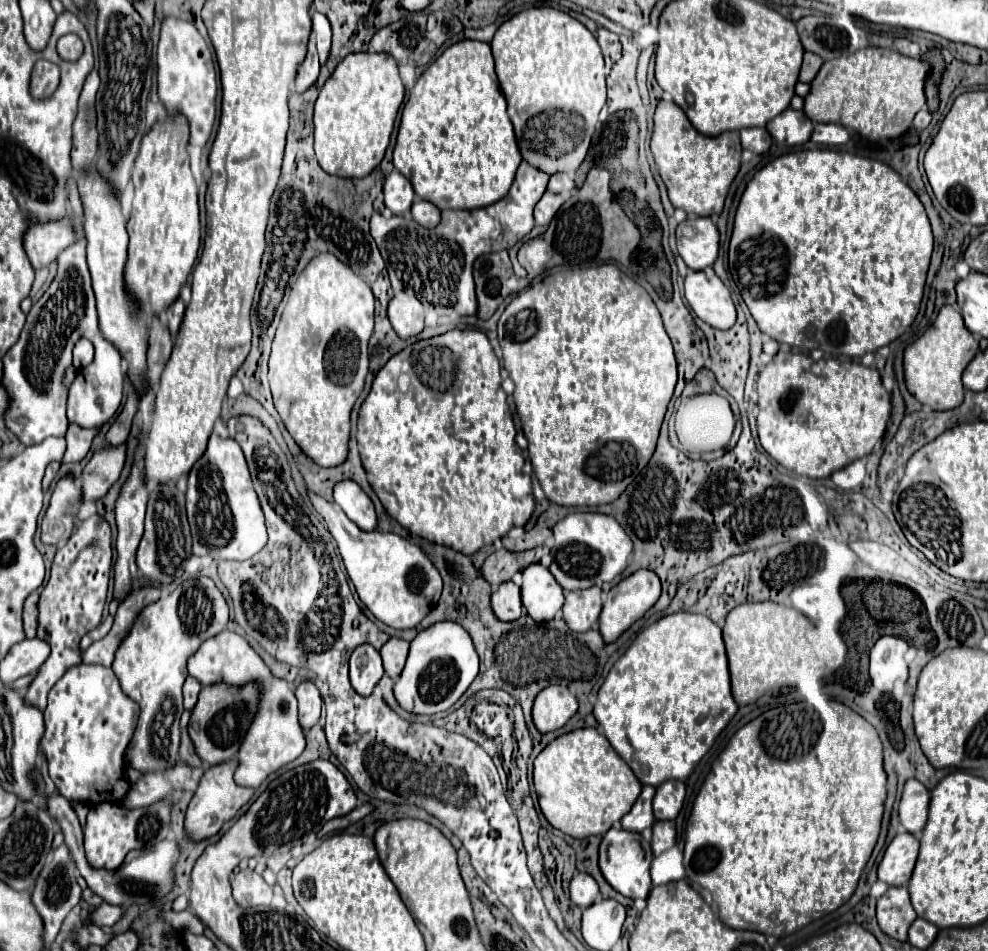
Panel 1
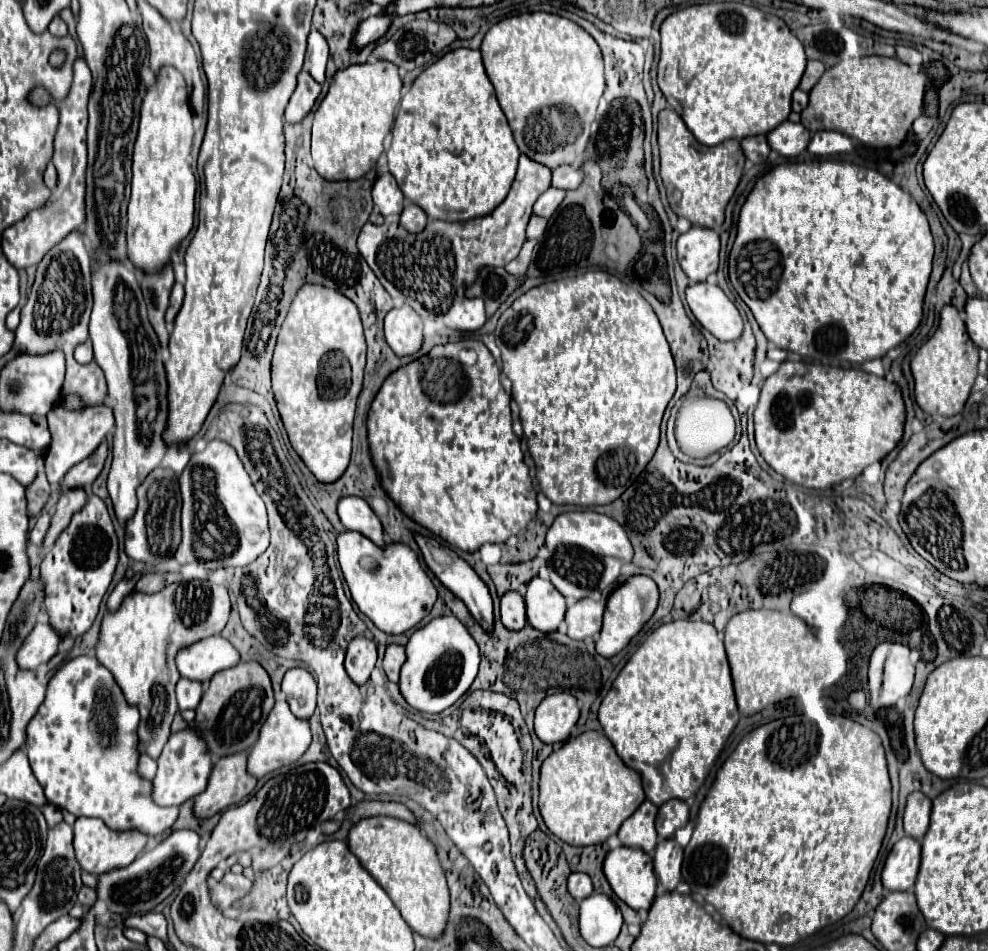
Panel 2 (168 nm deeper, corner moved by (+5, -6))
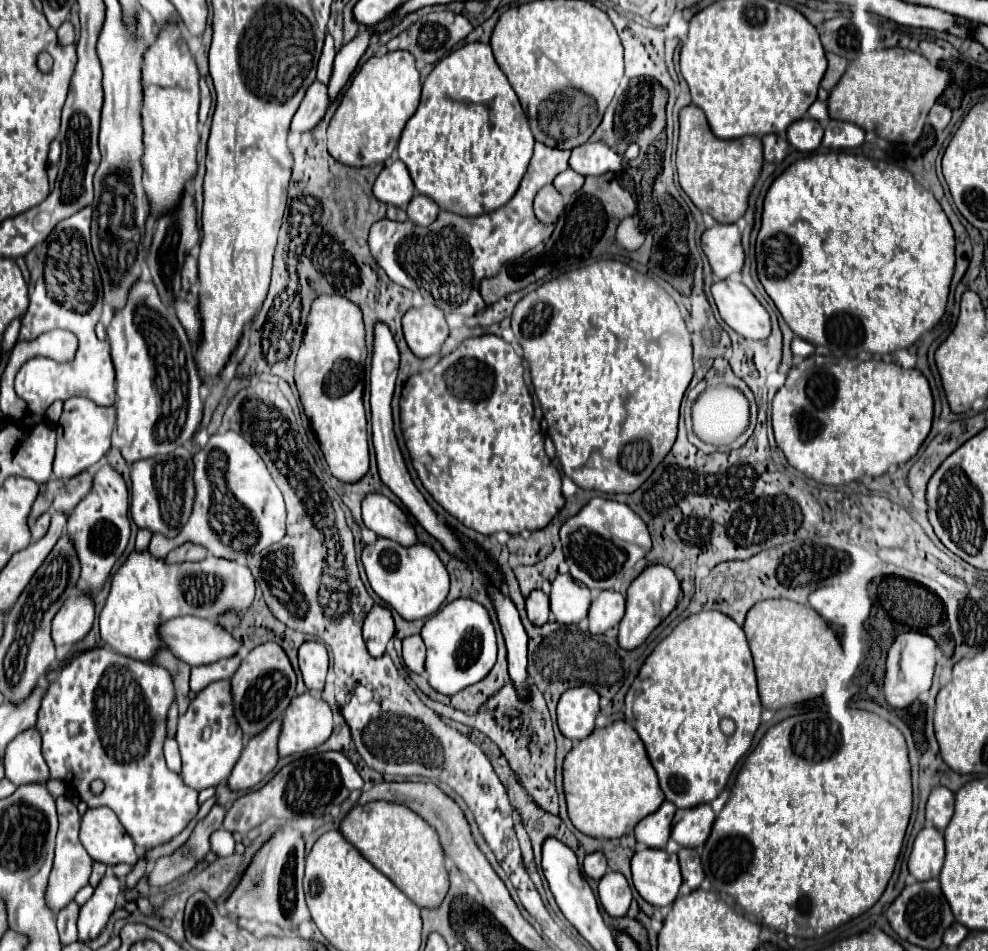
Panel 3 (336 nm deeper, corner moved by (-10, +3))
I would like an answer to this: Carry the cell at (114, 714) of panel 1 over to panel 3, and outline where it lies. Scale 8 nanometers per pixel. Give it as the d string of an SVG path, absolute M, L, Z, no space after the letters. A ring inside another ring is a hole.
M96 647L74 657L48 685L36 723L36 729L42 733L42 755L50 769L50 779L62 779L72 785L80 793L80 799L88 803L88 807L110 807L118 815L126 833L132 837L134 845L146 851L160 843L168 843L182 833L196 817L200 807L198 791L188 789L182 777L172 773L164 763L162 745L166 739L166 719L172 701L174 685L170 673L164 667L124 657L108 647ZM70 721L82 727L74 737L68 733ZM94 779L104 781L106 787L102 795L90 793L90 783Z

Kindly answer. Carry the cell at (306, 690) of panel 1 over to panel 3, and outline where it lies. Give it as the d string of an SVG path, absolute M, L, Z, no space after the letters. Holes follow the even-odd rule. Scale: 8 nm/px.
M306 641L298 649L298 663L304 683L310 691L320 693L328 671L328 651L318 641Z

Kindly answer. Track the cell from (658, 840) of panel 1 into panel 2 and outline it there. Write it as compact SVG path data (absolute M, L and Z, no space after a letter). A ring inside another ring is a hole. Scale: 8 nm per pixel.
M673 838L659 840L653 854L653 868L659 882L667 890L673 890L681 880L681 860L683 860L683 848Z

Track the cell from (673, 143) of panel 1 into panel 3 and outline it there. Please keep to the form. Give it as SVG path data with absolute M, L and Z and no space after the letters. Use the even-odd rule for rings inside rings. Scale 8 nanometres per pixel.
M688 105L680 111L680 139L678 139L676 167L678 167L680 187L702 213L712 215L718 223L734 223L746 213L748 195L754 187L754 181L758 179L758 175L762 171L762 141L758 137L740 137L740 139L732 139L732 141L718 139L710 131L704 111L696 105Z

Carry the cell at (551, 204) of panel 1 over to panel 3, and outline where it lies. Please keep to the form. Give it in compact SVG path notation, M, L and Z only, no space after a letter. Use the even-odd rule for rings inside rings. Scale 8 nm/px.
M566 169L564 173L560 173L560 175L554 179L554 187L556 187L564 197L570 197L570 195L576 193L582 185L584 185L584 177L578 175L578 173L572 171L572 169Z

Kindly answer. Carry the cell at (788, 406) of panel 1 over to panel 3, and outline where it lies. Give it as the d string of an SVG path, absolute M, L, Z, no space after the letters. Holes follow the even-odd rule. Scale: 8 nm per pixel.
M810 355L792 367L786 383L772 401L772 425L778 447L788 463L806 477L824 485L844 485L860 481L864 475L880 477L890 465L910 461L932 429L934 397L928 379L918 369L902 369L898 363L836 359Z

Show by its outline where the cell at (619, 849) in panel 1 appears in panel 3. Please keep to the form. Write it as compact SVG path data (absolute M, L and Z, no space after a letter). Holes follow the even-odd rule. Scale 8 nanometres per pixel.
M638 849L632 857L632 879L634 879L634 887L640 893L640 897L648 901L650 905L654 907L672 905L682 885L678 855L666 853L664 849Z

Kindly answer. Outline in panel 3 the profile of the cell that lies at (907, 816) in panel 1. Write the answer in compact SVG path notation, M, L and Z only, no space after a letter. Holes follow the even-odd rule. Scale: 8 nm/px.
M934 787L926 805L926 819L936 829L944 831L952 815L954 815L954 793L946 787Z

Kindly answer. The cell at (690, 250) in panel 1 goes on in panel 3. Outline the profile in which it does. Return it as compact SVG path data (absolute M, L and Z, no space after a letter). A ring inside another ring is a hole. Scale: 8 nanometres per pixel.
M716 225L706 229L702 235L702 249L710 261L714 279L720 279L713 279L712 285L724 279L742 281L740 271L744 267L744 247L736 225Z

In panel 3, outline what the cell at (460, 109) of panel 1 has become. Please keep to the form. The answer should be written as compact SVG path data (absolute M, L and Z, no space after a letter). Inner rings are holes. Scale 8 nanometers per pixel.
M468 43L436 63L426 77L420 105L402 131L398 155L410 171L416 191L434 199L440 209L456 215L484 215L512 199L528 169L532 149L534 137L530 133L528 117L506 75L498 67L490 45Z

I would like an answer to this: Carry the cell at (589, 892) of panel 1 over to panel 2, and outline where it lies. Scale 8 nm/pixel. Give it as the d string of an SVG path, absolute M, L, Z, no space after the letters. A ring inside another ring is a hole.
M583 872L571 874L571 876L569 876L569 892L571 892L571 896L573 896L577 902L585 900L587 896L593 894L591 878L589 878L587 874L583 874Z

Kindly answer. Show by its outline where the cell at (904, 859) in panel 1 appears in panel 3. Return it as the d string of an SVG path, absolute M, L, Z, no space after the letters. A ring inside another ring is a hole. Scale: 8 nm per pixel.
M926 825L912 847L908 869L918 881L928 881L940 875L944 863L944 835L932 825Z

